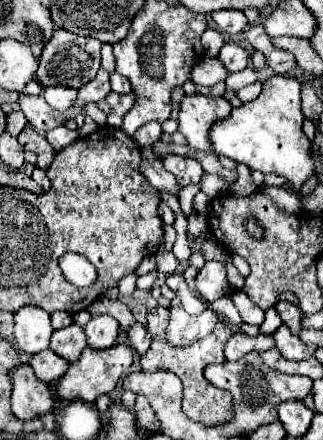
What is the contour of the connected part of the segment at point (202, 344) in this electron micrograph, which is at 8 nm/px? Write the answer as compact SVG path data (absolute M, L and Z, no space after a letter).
M158 308L156 312L150 312L148 314L148 332L152 334L152 344L148 348L148 352L144 356L140 356L140 366L142 370L146 372L156 372L156 370L170 370L174 374L180 376L182 384L184 384L184 406L182 410L186 412L188 418L192 420L198 420L198 422L204 422L204 424L224 424L230 420L230 404L232 404L232 398L228 392L216 388L214 384L210 384L206 378L204 378L204 368L212 362L224 362L224 346L226 342L230 340L232 336L232 330L226 326L226 322L218 322L216 330L202 338L202 340L196 340L194 344L190 346L182 346L182 348L174 348L170 346L170 342L166 340L166 324L168 324L168 310L166 308Z

